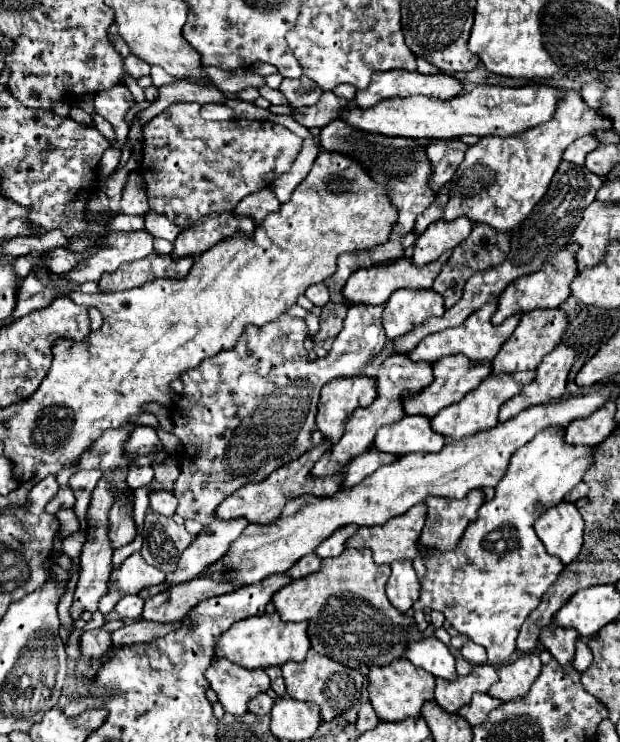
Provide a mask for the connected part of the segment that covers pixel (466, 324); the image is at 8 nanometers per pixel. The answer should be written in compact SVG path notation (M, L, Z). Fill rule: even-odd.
M487 303L481 309L477 309L471 317L467 317L467 321L463 321L463 325L427 335L423 341L419 341L417 349L413 349L411 353L407 353L409 359L435 363L441 357L457 355L457 353L463 353L471 361L489 361L489 359L493 359L495 353L499 351L499 347L509 339L509 335L515 331L515 327L519 323L519 315L513 315L507 321L503 321L501 325L493 325L491 323L491 315L495 313L495 309L497 309L497 303Z

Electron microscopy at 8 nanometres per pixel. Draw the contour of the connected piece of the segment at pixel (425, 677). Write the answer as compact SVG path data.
M401 657L399 661L393 661L387 667L373 667L369 671L369 701L381 721L405 721L409 717L417 719L421 717L421 707L423 703L433 699L435 693L435 677L423 669L417 669Z

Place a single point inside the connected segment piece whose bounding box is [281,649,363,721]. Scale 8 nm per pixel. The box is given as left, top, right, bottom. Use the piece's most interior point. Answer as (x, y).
(333, 687)

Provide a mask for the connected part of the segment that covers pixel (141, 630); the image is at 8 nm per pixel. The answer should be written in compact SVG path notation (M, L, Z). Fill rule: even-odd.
M137 619L117 631L111 633L111 639L113 639L113 647L123 647L123 645L133 645L133 643L149 643L157 637L163 637L167 635L169 631L177 629L179 623L175 625L161 625L161 623L153 623L153 621L143 621L143 619Z

